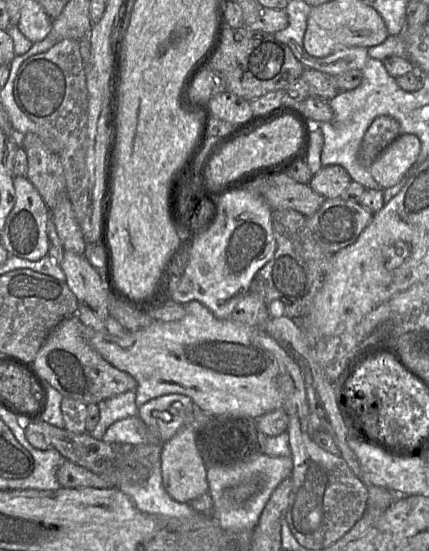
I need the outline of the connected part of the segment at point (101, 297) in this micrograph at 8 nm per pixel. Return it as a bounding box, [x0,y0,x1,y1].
[60,250,110,320]

